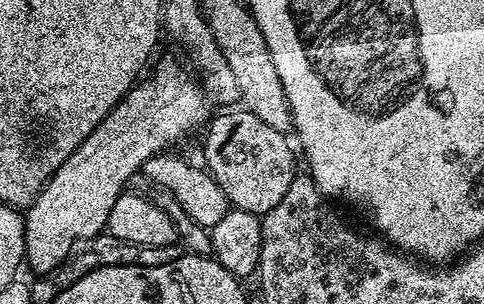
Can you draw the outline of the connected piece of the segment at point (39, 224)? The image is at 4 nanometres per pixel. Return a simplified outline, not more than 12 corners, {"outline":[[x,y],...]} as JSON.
{"outline":[[164,61],[27,206],[24,255],[54,271],[105,232],[146,159],[209,120]]}

